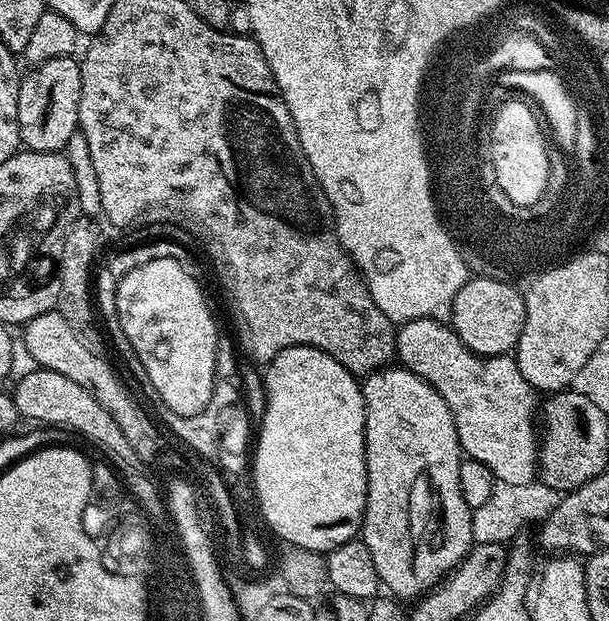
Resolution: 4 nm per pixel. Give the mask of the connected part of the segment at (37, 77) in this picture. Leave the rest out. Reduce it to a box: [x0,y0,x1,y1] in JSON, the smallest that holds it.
[17,56,81,152]

